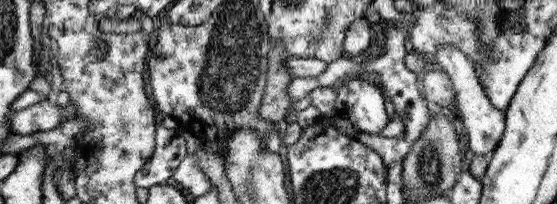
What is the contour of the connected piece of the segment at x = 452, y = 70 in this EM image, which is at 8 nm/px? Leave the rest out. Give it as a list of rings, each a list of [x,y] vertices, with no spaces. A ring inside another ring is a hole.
[[[444,44],[435,51],[435,59],[436,66],[444,69],[452,81],[452,87],[456,93],[454,101],[456,101],[457,116],[464,124],[470,149],[476,155],[490,157],[490,153],[498,147],[504,135],[505,113],[490,103],[490,99],[486,97],[486,92],[474,73],[472,62],[465,56],[465,53],[450,44]]]

